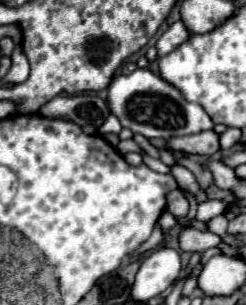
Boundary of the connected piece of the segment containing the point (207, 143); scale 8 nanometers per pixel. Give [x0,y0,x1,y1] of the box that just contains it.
[165,130,219,154]

